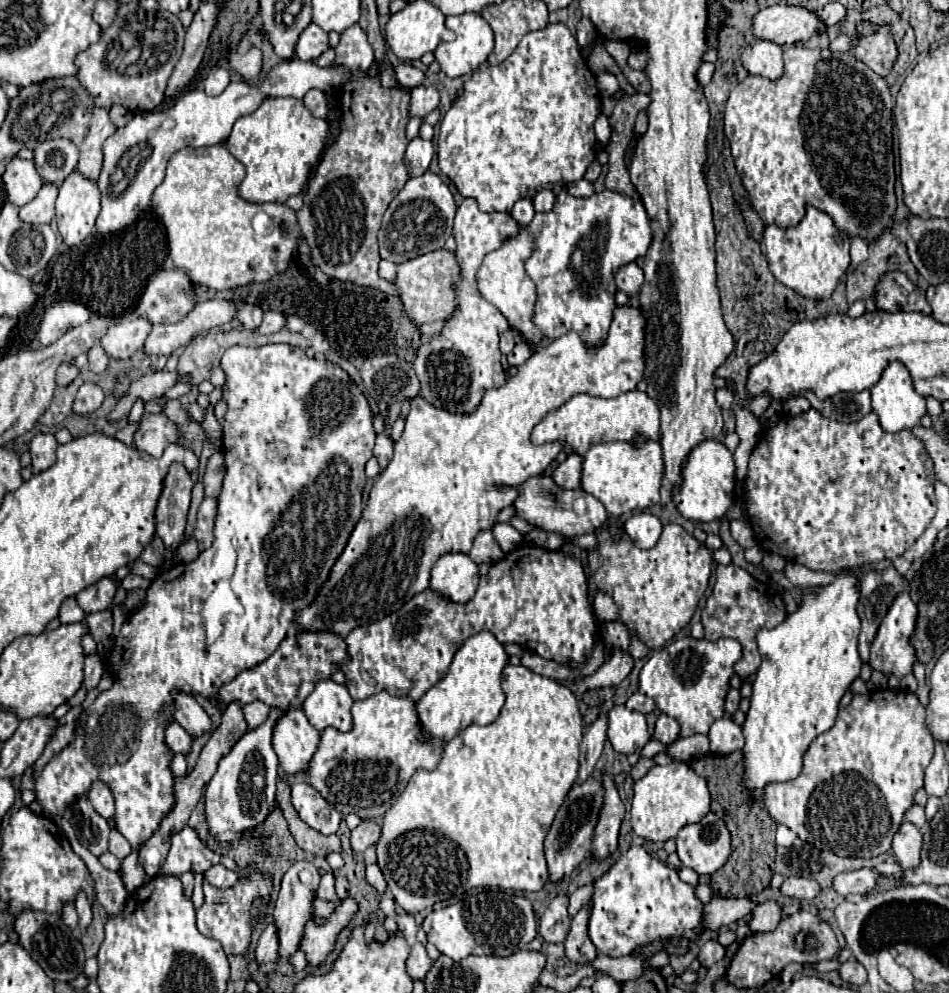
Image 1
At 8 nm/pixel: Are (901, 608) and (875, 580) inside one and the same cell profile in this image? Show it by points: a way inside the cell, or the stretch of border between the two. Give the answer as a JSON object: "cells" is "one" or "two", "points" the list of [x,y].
{"cells":"two","points":[[869,662],[870,647],[872,646],[872,641],[876,638],[878,627],[894,599],[905,588]]}

